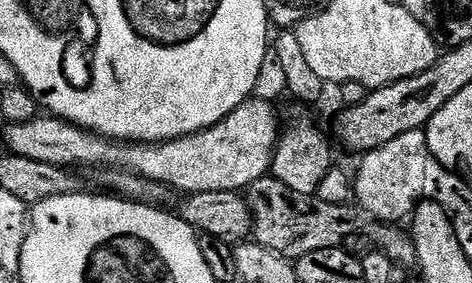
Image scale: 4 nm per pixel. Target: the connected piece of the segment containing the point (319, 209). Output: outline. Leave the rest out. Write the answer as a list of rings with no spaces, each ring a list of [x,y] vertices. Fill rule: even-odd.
[[[272,174],[255,181],[251,194],[256,242],[291,260],[296,261],[319,249],[336,247],[344,247],[350,253],[365,253],[370,249],[384,251],[397,265],[417,259],[417,245],[408,230],[400,231],[400,226],[381,223],[360,206],[331,205],[331,201],[318,199],[316,194],[295,193],[295,189],[283,185],[283,181],[273,178]]]

